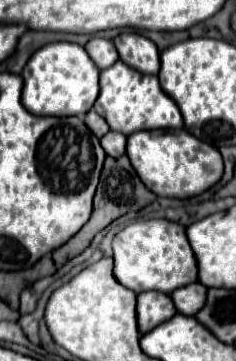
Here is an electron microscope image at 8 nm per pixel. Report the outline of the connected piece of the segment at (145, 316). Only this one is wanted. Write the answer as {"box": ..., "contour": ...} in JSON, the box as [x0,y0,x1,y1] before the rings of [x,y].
{"box":[136,291,176,333],"contour":[[[144,291],[138,295],[136,313],[138,313],[138,329],[140,329],[140,333],[146,333],[146,331],[154,329],[156,325],[174,317],[176,307],[174,307],[170,295],[160,293],[160,291]]]}

